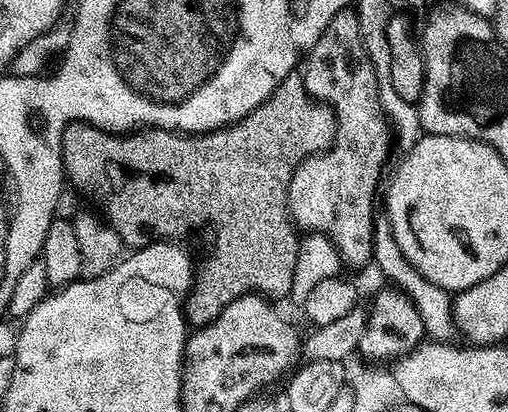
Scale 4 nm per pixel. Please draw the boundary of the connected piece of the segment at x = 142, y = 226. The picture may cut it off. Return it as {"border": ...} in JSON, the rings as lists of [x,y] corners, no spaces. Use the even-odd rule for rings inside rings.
{"border":[[[293,72],[274,88],[274,92],[262,105],[254,108],[246,116],[242,116],[236,122],[229,122],[220,130],[207,130],[205,134],[182,134],[178,130],[157,130],[155,128],[137,128],[131,132],[113,132],[111,130],[100,130],[89,122],[68,123],[60,137],[60,165],[64,171],[64,177],[85,199],[93,202],[95,209],[99,211],[105,222],[108,222],[114,232],[123,240],[125,247],[139,248],[148,246],[157,240],[184,240],[187,234],[195,230],[205,230],[210,237],[216,238],[212,251],[205,256],[194,270],[188,297],[184,300],[184,317],[188,319],[188,325],[199,328],[208,322],[213,322],[234,300],[238,300],[243,294],[257,293],[269,300],[276,298],[288,298],[292,293],[292,277],[294,276],[294,264],[300,255],[300,238],[297,227],[288,215],[288,184],[294,172],[307,158],[314,154],[323,154],[333,142],[336,141],[336,117],[335,114],[323,102],[317,102],[305,92],[304,79],[299,73]]]}

